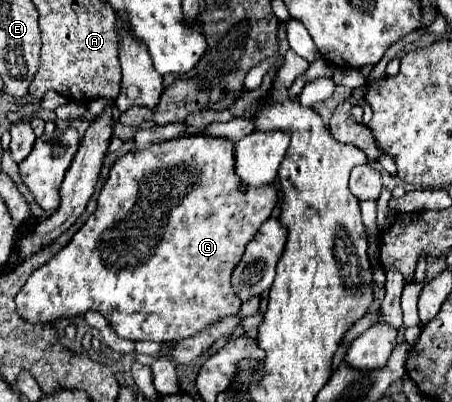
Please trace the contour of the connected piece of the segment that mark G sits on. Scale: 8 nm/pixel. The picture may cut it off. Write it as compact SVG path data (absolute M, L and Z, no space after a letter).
M208 135L176 137L170 141L154 143L142 151L130 151L124 157L120 157L110 167L108 181L104 183L104 187L98 195L96 213L92 213L86 219L86 223L80 227L80 231L72 237L72 241L62 251L58 251L46 265L42 265L36 273L30 275L30 279L26 281L22 291L16 295L16 307L18 307L20 317L26 319L28 323L52 323L56 319L84 315L86 311L94 309L94 311L100 311L106 317L106 321L112 325L112 329L124 339L176 343L180 339L186 339L186 337L202 331L204 327L212 325L216 319L220 319L224 315L236 315L240 311L242 301L232 289L230 275L236 269L236 265L240 263L242 253L244 253L246 245L250 243L250 239L256 235L260 225L272 215L272 209L278 205L278 189L274 183L262 185L262 187L244 185L234 171L234 163L236 163L234 161L234 143L228 139L216 139L216 137L208 137Z

